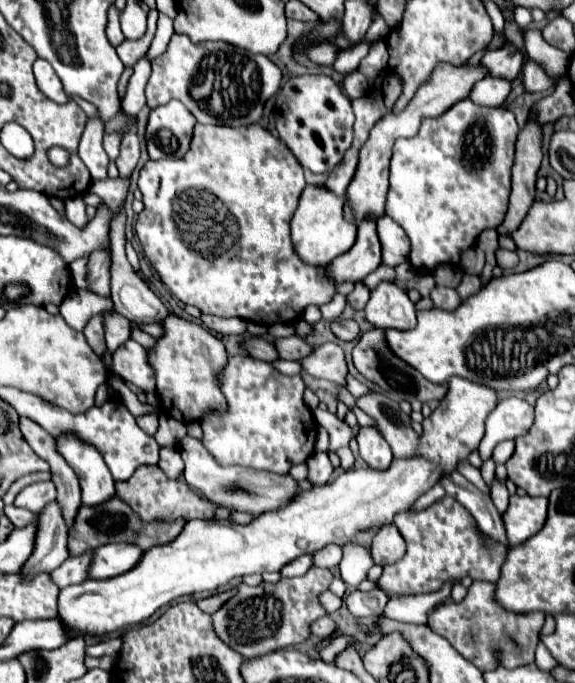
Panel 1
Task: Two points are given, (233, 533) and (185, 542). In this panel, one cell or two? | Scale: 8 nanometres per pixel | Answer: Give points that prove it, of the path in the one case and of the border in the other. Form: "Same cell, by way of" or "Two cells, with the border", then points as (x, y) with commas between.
Same cell, by way of (209, 539)

